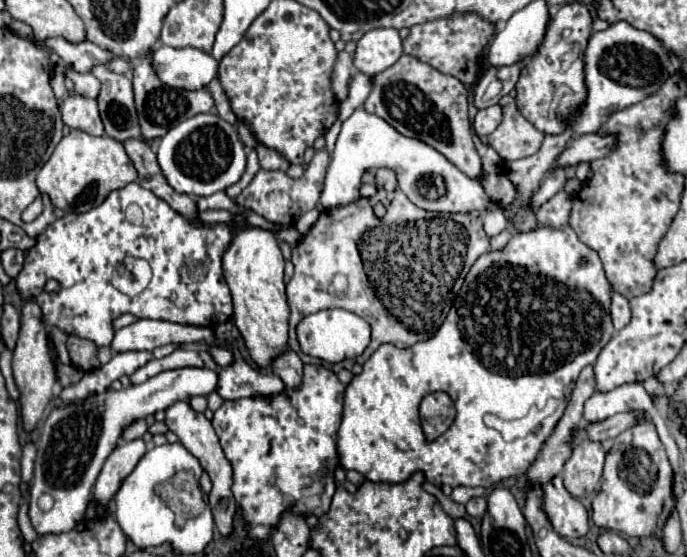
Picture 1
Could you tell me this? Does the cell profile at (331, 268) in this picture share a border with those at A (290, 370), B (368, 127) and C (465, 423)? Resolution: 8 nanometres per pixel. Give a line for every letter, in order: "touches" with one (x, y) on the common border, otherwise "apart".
A: touches (297, 354)
B: touches (413, 202)
C: touches (398, 346)

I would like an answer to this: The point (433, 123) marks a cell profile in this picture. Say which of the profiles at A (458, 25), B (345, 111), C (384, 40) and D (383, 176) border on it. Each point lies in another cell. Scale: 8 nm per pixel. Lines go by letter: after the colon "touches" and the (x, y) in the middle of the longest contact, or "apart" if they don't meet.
A: touches (437, 69)
B: touches (368, 94)
C: touches (387, 67)
D: apart

